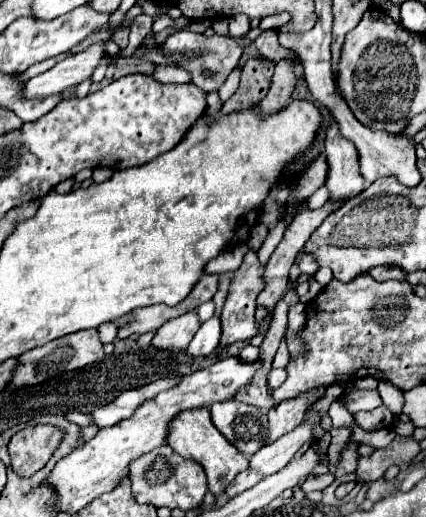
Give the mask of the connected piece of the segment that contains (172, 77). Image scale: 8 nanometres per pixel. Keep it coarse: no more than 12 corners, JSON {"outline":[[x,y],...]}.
{"outline":[[156,65],[160,83],[188,83],[190,75],[170,65]]}

